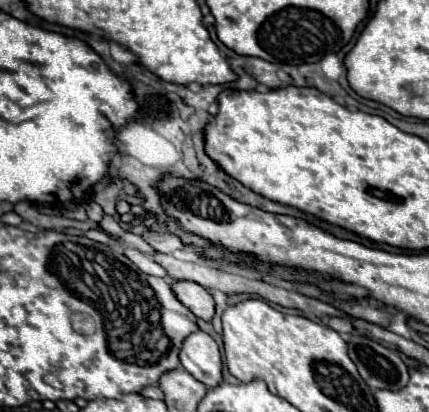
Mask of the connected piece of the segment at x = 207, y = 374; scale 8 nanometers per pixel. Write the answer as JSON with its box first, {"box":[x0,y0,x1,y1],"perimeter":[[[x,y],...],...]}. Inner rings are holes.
{"box":[179,330,223,388],"perimeter":[[[203,330],[191,332],[183,340],[179,360],[181,360],[181,366],[199,382],[203,382],[207,388],[213,388],[221,382],[223,364],[221,364],[219,346]]]}

